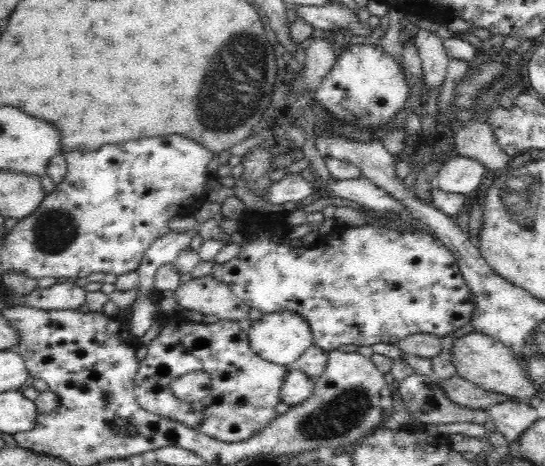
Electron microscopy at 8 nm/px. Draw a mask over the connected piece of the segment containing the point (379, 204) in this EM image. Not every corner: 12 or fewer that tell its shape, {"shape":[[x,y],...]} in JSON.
{"shape":[[321,181],[326,197],[364,205],[372,212],[403,211],[403,204],[373,182]]}

